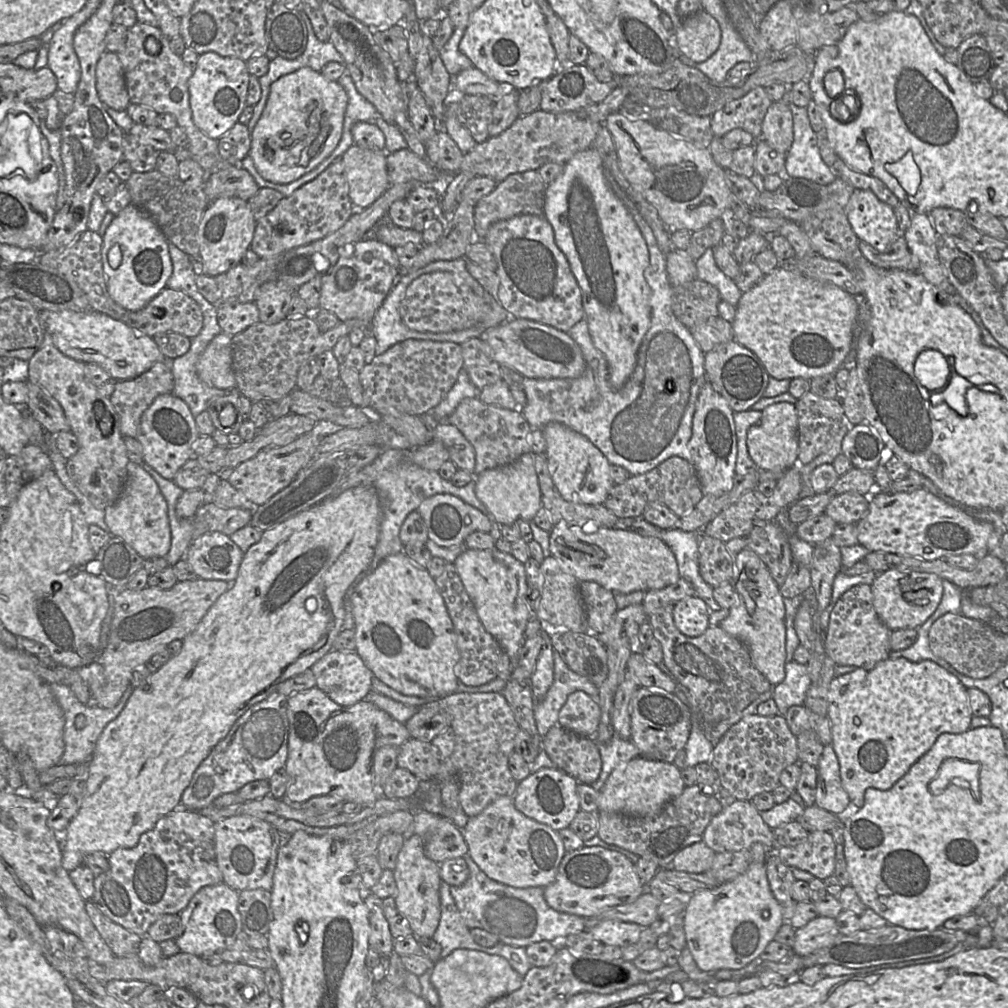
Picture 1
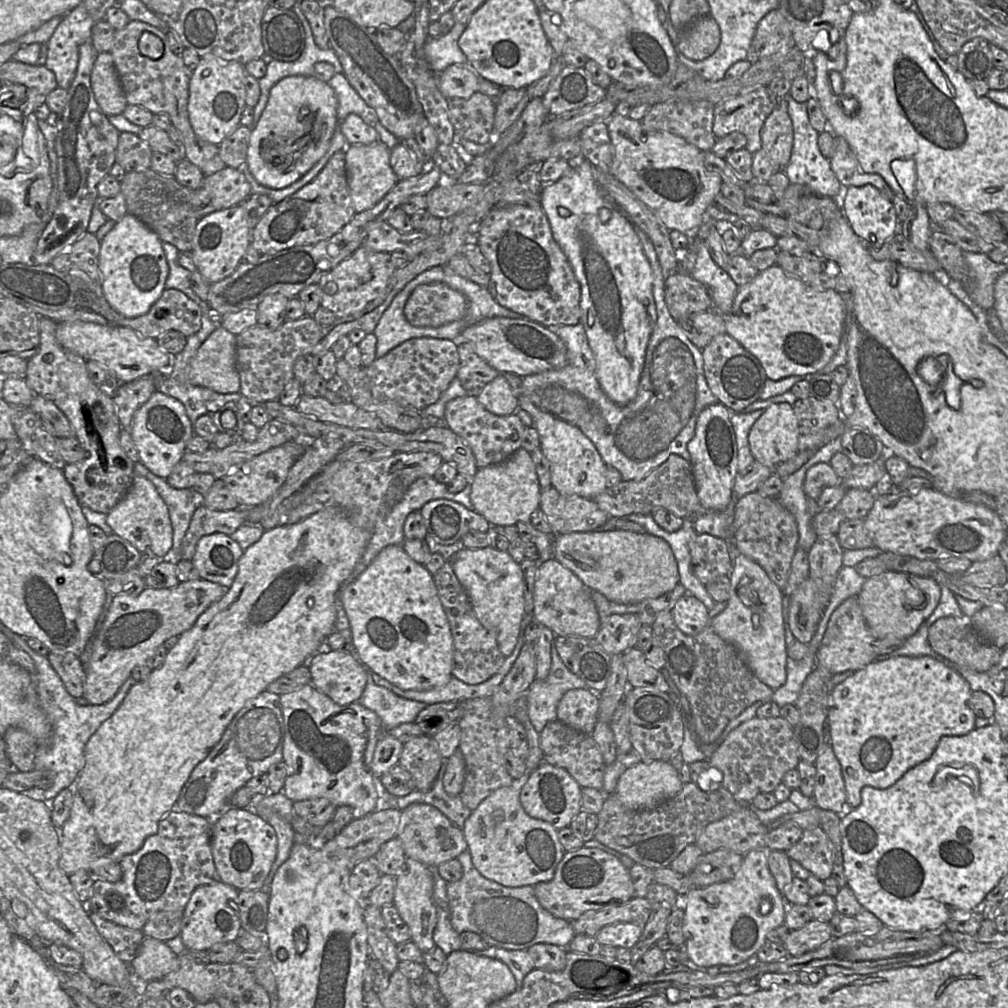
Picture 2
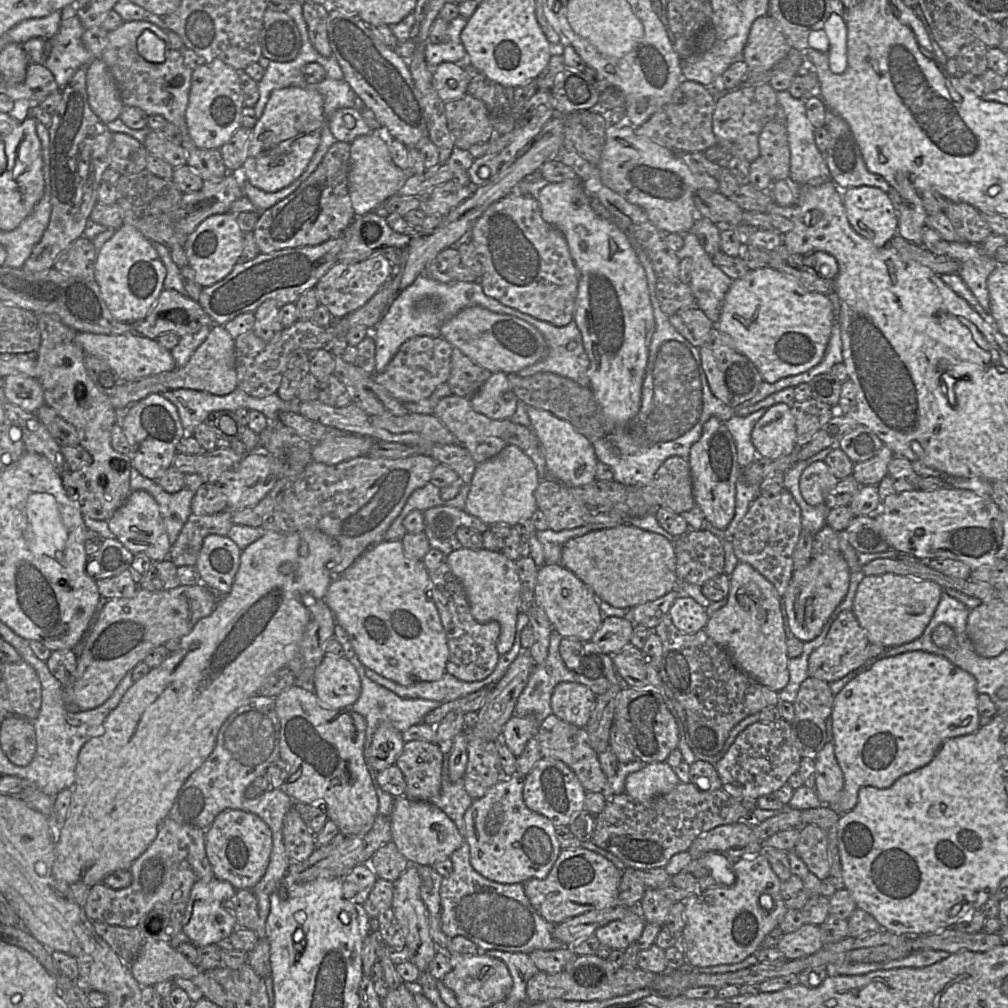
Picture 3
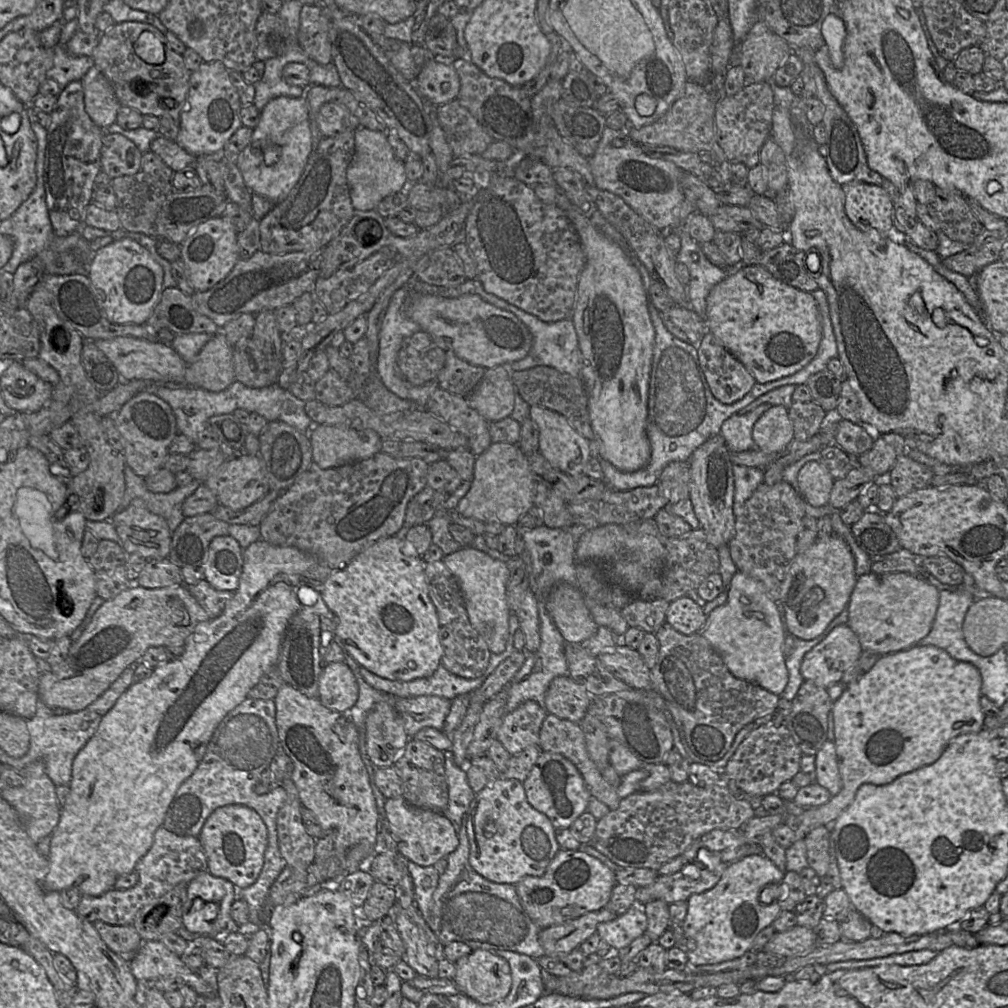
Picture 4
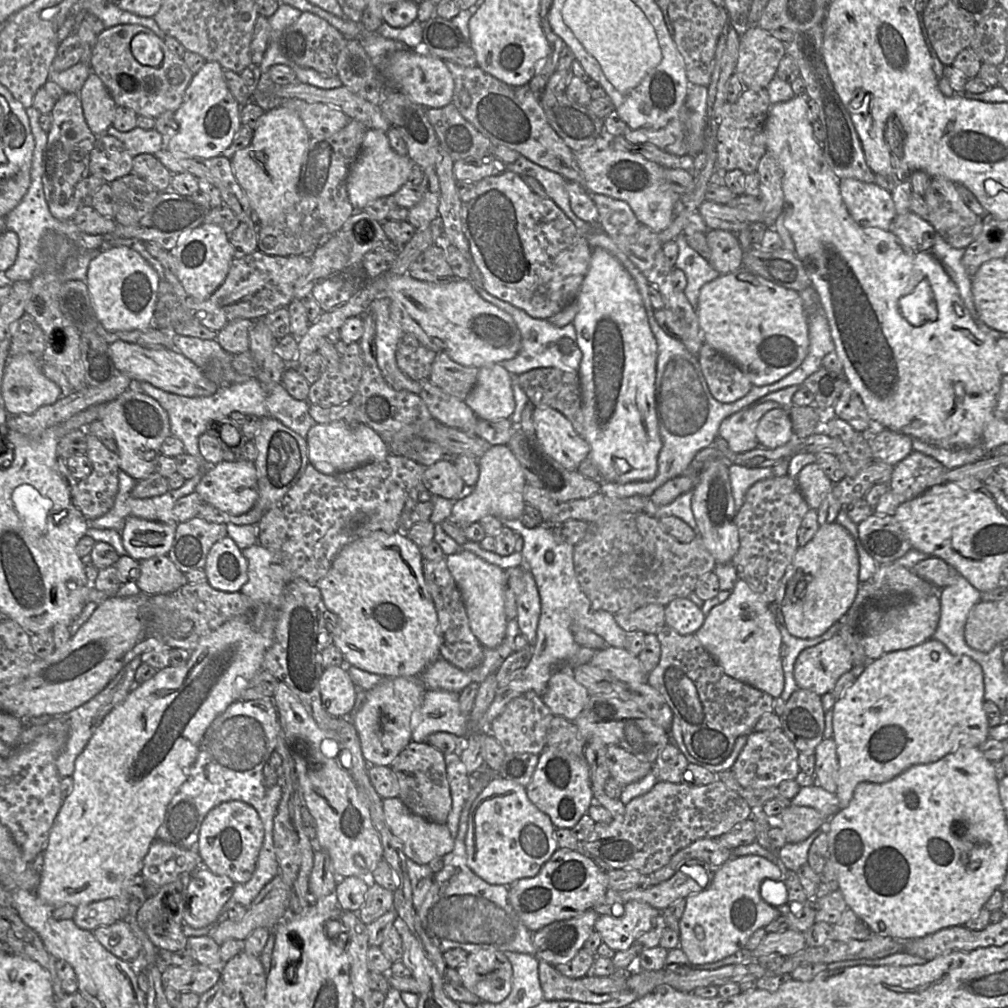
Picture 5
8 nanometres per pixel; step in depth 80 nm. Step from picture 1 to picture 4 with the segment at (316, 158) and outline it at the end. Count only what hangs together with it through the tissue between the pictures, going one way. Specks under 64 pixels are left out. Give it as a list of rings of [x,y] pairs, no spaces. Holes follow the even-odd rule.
[[[280,96],[270,100],[260,113],[251,140],[241,152],[236,165],[252,193],[278,204],[297,184],[311,150],[312,135],[306,98]]]

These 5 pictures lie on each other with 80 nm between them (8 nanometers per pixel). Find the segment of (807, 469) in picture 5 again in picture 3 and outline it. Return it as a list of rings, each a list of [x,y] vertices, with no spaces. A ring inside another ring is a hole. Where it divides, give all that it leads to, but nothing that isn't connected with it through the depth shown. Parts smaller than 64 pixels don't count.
[[[823,461],[810,464],[801,474],[799,487],[804,500],[810,505],[824,503],[826,493],[837,485],[839,479]]]

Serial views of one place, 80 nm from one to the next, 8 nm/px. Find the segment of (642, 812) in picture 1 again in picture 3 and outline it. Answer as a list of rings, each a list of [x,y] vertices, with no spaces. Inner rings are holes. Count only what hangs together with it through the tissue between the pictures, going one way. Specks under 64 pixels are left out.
[[[666,761],[649,763],[627,776],[625,793],[639,802],[646,802],[669,793],[679,783],[679,778]]]

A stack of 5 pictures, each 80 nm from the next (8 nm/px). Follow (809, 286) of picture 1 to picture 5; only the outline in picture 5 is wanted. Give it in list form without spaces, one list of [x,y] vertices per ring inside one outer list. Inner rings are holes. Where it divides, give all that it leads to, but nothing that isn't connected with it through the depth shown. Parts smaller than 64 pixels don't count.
[[[745,267],[703,285],[696,314],[704,343],[732,360],[755,386],[779,381],[807,356],[808,319],[799,293]]]

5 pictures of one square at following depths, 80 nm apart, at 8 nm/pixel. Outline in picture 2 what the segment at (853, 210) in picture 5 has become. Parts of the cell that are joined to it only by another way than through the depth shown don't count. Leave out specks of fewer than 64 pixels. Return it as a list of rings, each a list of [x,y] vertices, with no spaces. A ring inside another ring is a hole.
[[[872,185],[844,188],[839,207],[854,233],[872,248],[880,249],[899,230],[892,202]]]

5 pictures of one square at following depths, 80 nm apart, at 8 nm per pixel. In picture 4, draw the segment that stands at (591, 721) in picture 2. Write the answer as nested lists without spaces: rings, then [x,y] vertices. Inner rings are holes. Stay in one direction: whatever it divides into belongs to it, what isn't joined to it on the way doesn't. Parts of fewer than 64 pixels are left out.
[[[570,676],[555,677],[545,694],[547,713],[561,719],[580,723],[591,704],[592,696],[586,687],[574,681]]]

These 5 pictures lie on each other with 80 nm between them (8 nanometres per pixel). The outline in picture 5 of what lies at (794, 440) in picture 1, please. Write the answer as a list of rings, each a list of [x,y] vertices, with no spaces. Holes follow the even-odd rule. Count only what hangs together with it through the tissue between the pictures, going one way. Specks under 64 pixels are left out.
[[[774,408],[759,420],[755,435],[760,446],[774,449],[786,444],[794,436],[788,408]]]

